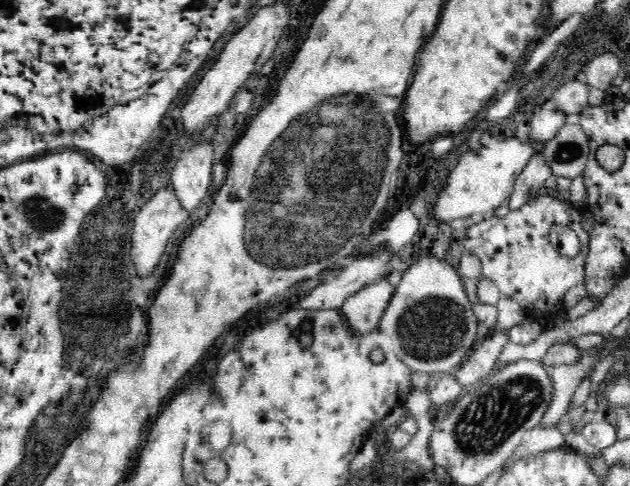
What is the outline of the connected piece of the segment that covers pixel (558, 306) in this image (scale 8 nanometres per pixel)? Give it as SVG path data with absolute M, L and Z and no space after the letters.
M556 189L549 191L549 194L541 192L519 210L510 210L503 217L489 214L481 222L472 224L466 230L466 236L463 240L463 247L481 263L480 275L492 280L500 289L501 295L514 299L522 307L526 320L536 322L538 325L552 323L551 320L555 314L562 311L566 292L585 281L586 253L582 251L576 257L568 259L566 255L560 255L554 249L549 239L550 227L560 223L560 225L568 225L570 229L575 231L581 245L589 245L588 223L584 212L572 205L567 199L566 193L560 192L560 195L559 197L556 195Z

